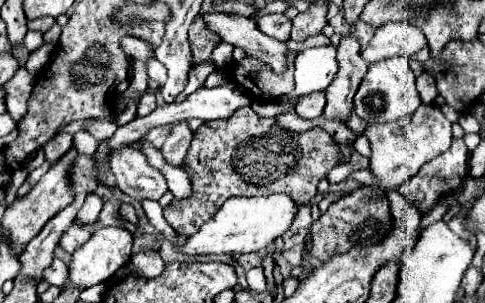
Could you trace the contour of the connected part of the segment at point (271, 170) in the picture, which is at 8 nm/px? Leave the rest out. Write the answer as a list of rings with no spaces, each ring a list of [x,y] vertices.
[[[251,106],[237,110],[229,120],[203,122],[197,132],[193,132],[191,146],[185,156],[187,174],[193,180],[193,196],[189,200],[173,200],[165,208],[165,220],[181,234],[195,234],[211,214],[215,214],[223,202],[231,196],[265,196],[281,192],[291,196],[297,206],[303,206],[317,194],[317,184],[327,176],[327,172],[337,166],[337,148],[333,148],[333,136],[323,128],[311,128],[307,132],[291,132],[275,124],[275,118],[259,118]]]

